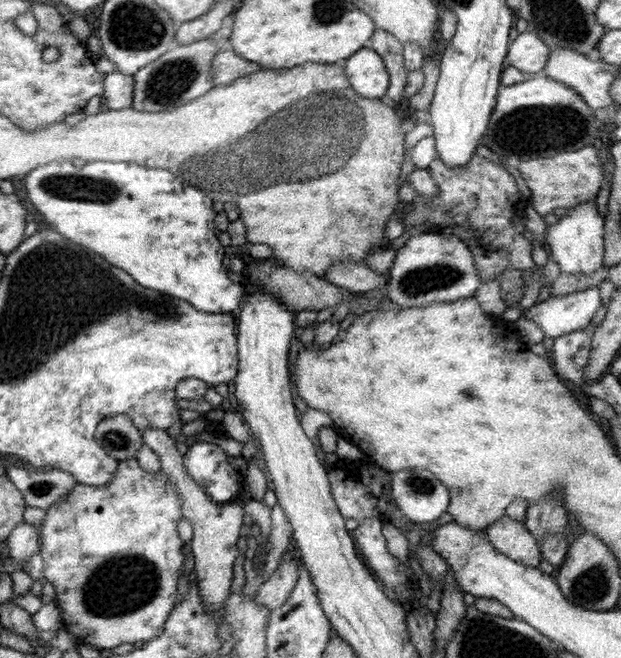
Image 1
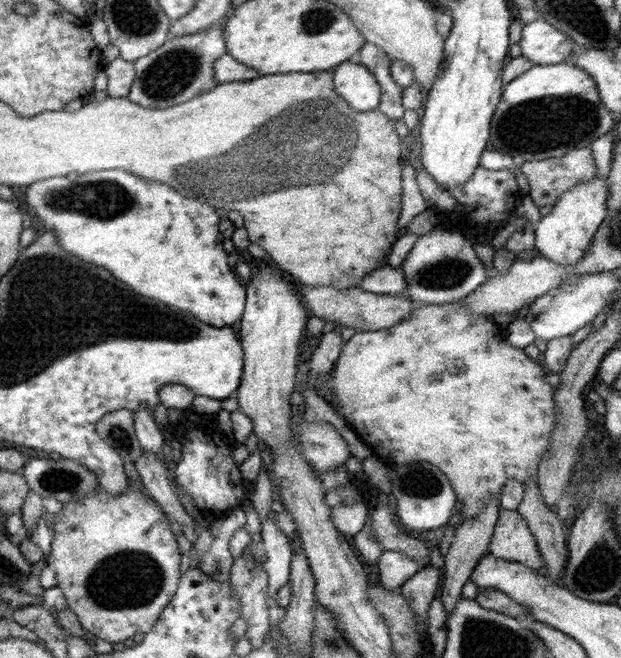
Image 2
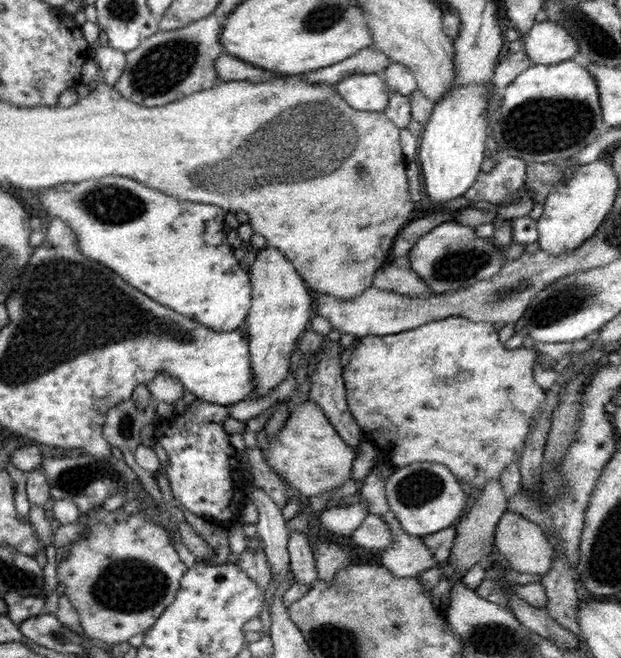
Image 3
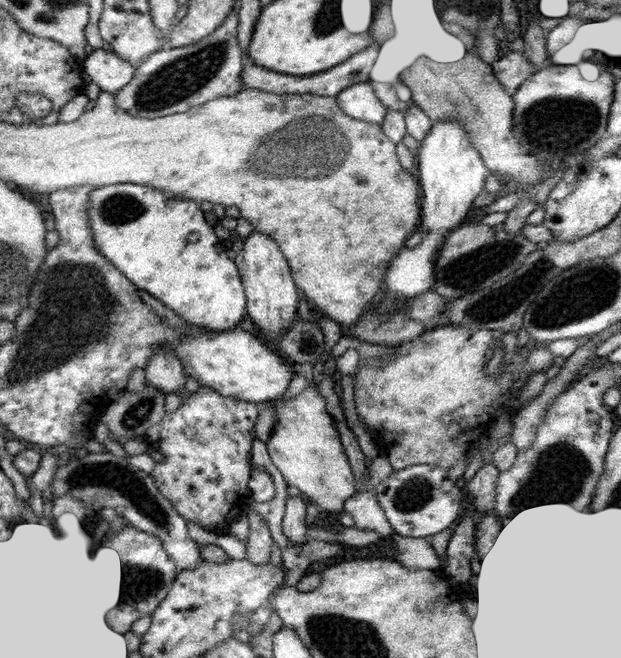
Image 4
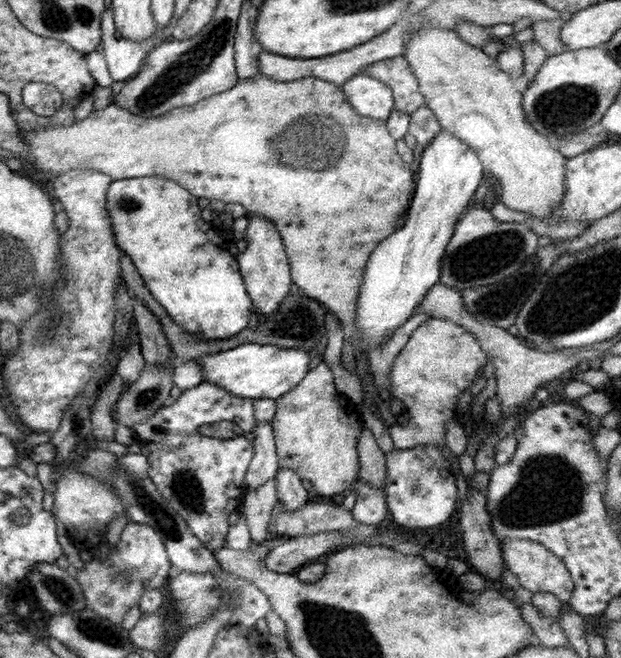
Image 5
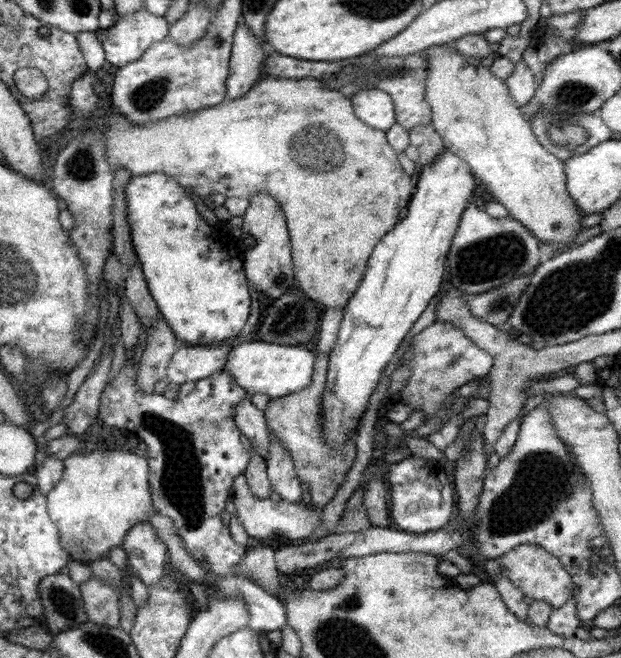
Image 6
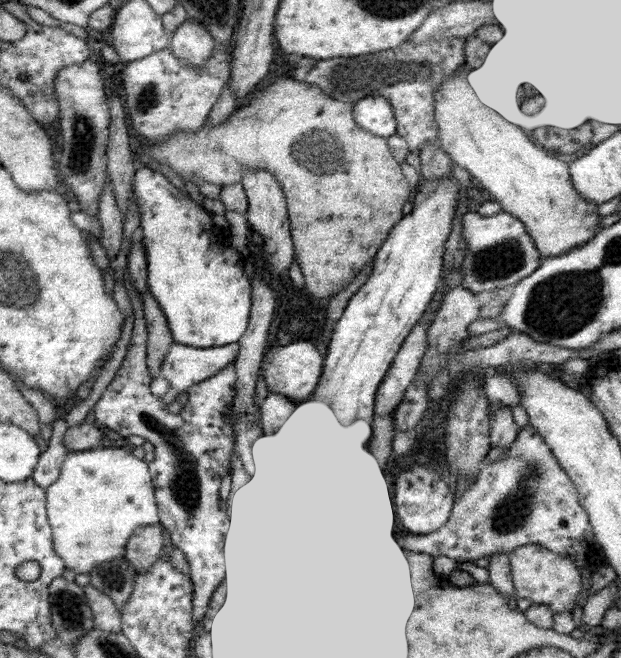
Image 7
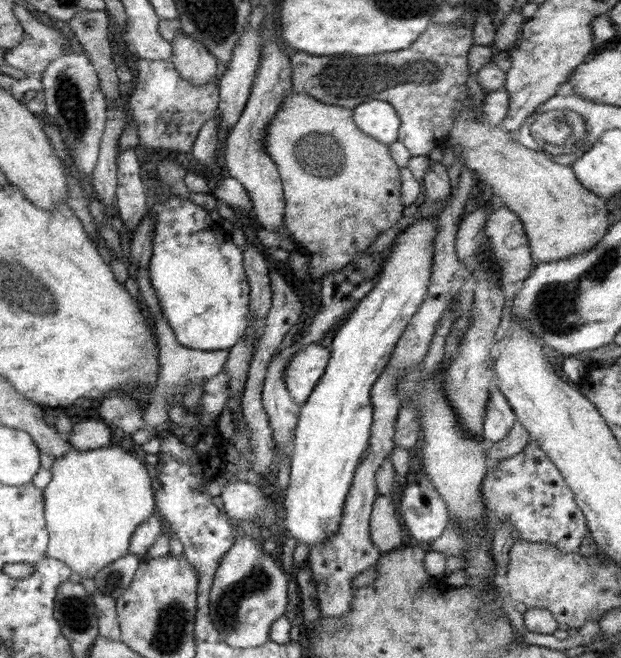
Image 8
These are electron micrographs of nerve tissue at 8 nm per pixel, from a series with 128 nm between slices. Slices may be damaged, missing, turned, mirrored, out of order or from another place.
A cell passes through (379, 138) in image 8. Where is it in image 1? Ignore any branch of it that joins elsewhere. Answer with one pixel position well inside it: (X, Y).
(366, 71)

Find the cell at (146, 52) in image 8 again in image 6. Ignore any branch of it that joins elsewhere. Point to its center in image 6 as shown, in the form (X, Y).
(126, 40)

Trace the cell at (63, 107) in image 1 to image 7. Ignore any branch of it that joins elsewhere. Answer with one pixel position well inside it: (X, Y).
(39, 55)

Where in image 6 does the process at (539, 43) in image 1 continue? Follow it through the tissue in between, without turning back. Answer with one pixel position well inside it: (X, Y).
(604, 23)

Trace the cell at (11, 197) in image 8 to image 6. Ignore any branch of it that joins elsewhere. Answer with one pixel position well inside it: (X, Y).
(7, 259)

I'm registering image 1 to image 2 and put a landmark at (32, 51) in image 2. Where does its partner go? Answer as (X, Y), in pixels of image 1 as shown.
(28, 66)

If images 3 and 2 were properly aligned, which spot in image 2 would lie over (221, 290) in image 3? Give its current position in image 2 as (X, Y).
(214, 289)

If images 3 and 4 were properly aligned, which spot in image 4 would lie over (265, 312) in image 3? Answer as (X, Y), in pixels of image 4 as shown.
(261, 308)

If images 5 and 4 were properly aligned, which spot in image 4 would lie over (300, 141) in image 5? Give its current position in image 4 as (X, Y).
(301, 148)

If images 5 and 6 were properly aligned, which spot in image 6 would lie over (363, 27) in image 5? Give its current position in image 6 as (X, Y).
(363, 33)

